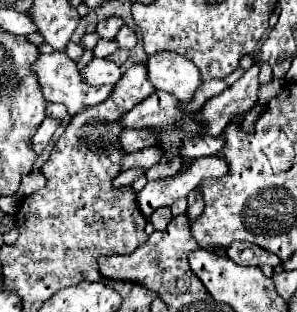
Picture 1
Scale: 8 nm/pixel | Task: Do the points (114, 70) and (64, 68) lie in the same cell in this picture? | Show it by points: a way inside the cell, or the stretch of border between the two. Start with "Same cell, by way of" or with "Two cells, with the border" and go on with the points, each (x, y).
Two cells, with the border (80, 71), (81, 80), (83, 80), (83, 82), (97, 86), (114, 85)

